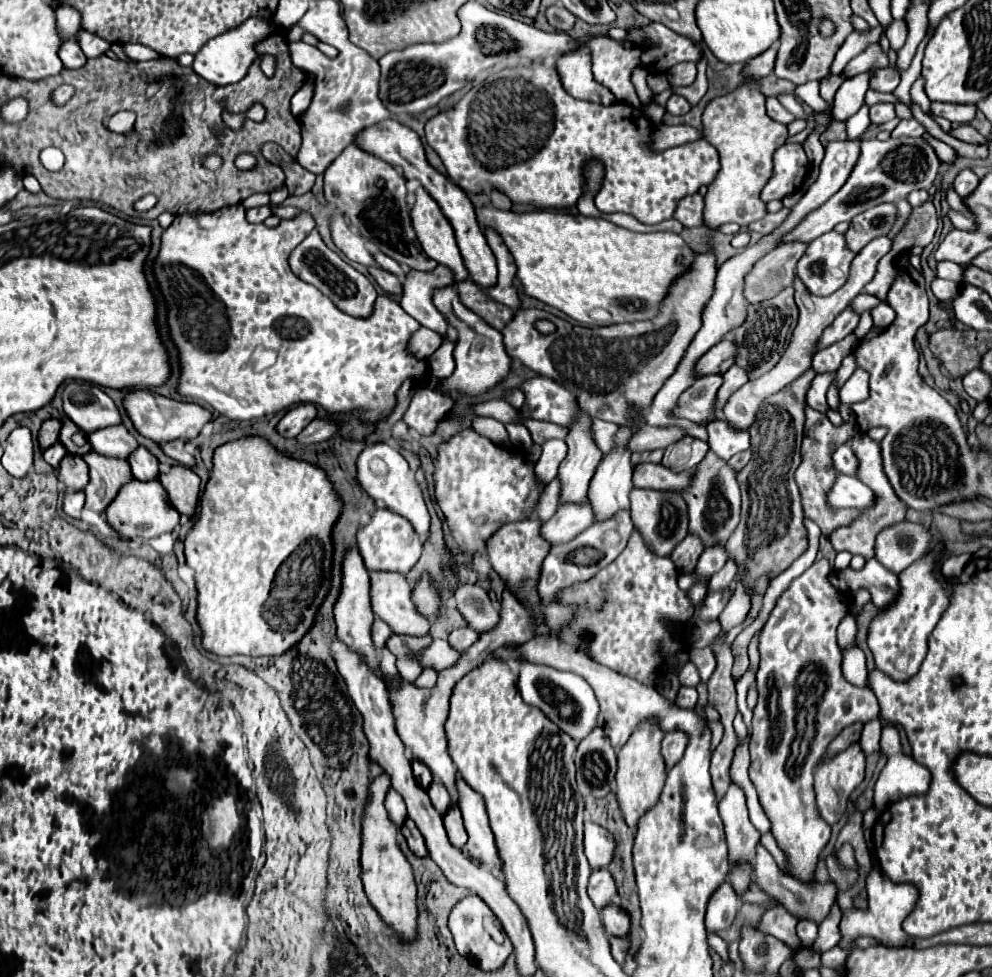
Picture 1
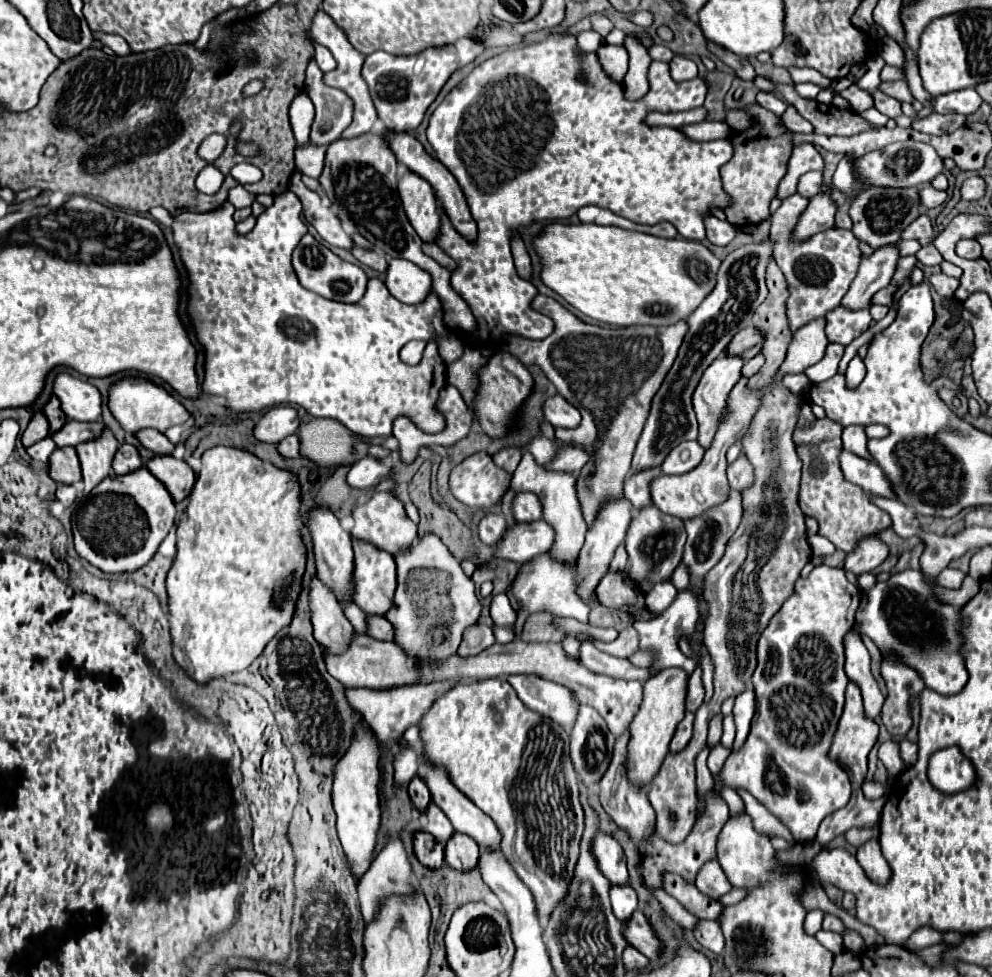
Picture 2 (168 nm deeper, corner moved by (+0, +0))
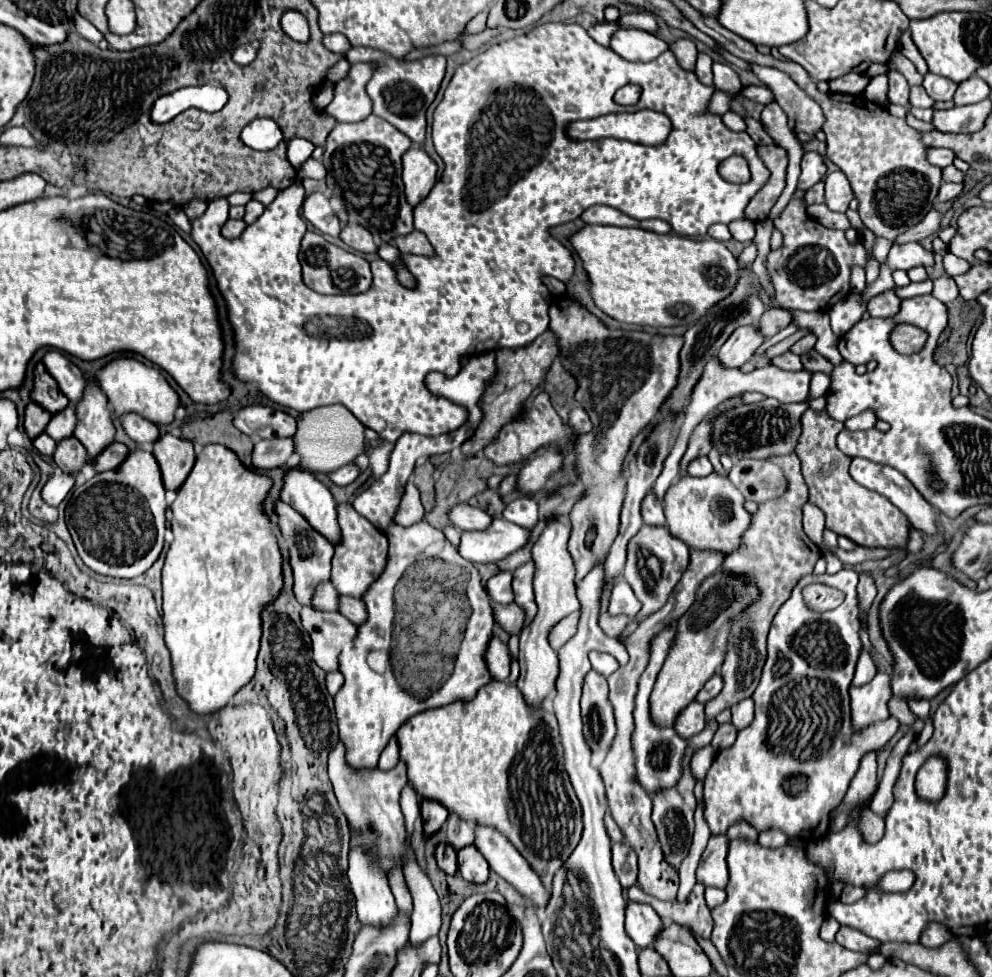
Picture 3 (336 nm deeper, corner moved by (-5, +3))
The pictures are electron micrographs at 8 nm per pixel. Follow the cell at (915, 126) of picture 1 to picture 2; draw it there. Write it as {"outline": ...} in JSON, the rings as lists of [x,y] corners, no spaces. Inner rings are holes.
{"outline":[[[930,113],[924,119],[918,119],[912,123],[912,129],[920,131],[920,133],[930,133],[930,135],[942,135],[942,133],[950,133],[954,129],[958,129],[964,123],[964,115],[938,115],[938,113]]]}

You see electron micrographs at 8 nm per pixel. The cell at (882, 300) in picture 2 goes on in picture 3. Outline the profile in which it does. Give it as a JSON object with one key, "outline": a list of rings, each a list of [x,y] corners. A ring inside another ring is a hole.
{"outline":[[[931,280],[919,282],[919,284],[909,284],[905,288],[899,288],[897,292],[901,298],[913,298],[913,296],[921,296],[921,294],[931,294]]]}

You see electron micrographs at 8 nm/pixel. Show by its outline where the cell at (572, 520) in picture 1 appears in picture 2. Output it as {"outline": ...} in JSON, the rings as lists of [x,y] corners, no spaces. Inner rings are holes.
{"outline":[[[544,519],[534,523],[518,523],[516,527],[506,531],[502,543],[494,549],[494,555],[506,561],[526,563],[536,555],[550,551],[552,543],[554,543],[554,529],[548,527]]]}

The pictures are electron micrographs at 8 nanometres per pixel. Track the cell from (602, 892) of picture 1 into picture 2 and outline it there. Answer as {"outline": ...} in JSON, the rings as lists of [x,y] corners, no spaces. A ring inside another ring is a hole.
{"outline":[[[610,885],[610,903],[612,903],[614,915],[620,921],[626,921],[634,913],[634,909],[638,905],[636,891],[630,885],[622,885],[622,887]]]}

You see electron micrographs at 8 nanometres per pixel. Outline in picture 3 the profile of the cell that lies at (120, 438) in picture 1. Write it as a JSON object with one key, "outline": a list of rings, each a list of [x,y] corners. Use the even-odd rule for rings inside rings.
{"outline":[[[67,406],[63,412],[57,412],[55,416],[51,416],[51,420],[47,424],[47,434],[55,442],[59,442],[59,440],[71,436],[73,428],[75,428],[75,412],[71,406]]]}

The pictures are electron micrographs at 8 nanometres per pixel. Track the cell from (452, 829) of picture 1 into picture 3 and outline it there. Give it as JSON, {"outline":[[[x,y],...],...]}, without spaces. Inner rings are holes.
{"outline":[[[475,846],[459,850],[459,874],[475,884],[485,884],[489,878],[489,864]]]}

